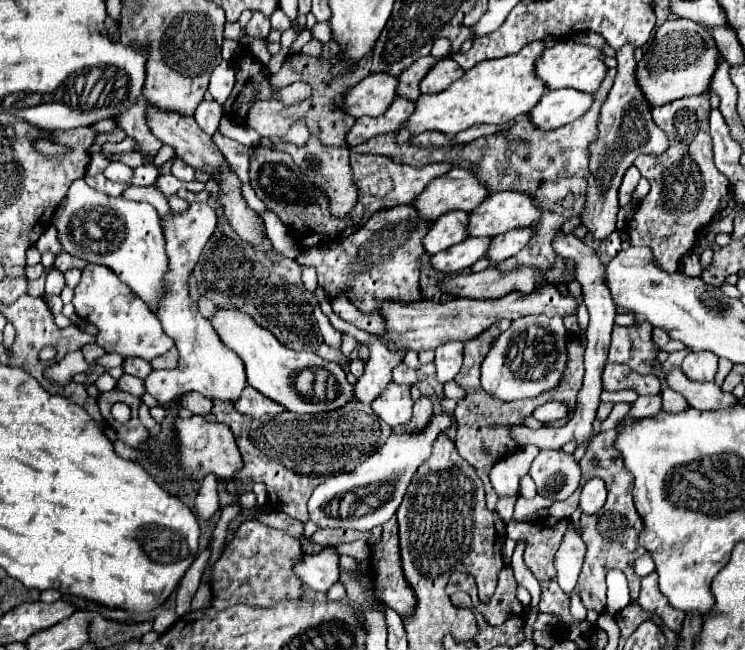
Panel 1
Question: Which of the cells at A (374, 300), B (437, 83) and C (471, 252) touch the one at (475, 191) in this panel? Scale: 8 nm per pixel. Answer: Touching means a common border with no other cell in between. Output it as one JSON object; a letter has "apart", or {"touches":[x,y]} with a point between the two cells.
{"A":{"touches":[420,214]},"B":"apart","C":"apart"}

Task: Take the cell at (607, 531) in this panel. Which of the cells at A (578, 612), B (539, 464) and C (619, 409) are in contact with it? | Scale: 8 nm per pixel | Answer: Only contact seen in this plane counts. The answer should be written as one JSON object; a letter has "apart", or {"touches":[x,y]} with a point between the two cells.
{"A":{"touches":[580,599]},"B":{"touches":[576,488]},"C":{"touches":[607,430]}}

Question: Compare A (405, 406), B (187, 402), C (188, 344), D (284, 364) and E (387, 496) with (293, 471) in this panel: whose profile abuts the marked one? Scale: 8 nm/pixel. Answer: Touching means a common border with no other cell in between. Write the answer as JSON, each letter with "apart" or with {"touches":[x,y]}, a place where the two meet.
{"A":{"touches":[379,417]},"B":{"touches":[212,408]},"C":{"touches":[223,400]},"D":{"touches":[319,412]},"E":{"touches":[342,472]}}

